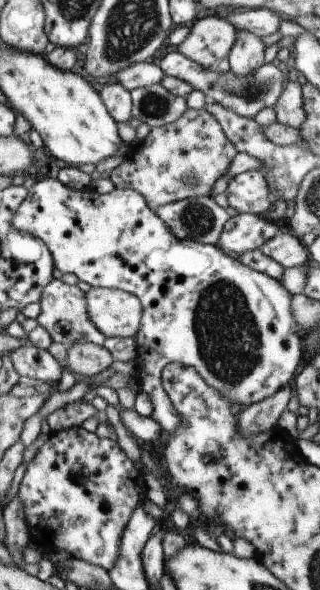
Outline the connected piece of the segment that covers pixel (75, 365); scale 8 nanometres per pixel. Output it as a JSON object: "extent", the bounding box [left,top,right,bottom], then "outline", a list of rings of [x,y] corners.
{"extent":[67,343,115,377],"outline":[[[75,343],[67,352],[68,367],[74,373],[85,377],[102,373],[115,360],[106,348],[93,343]]]}

